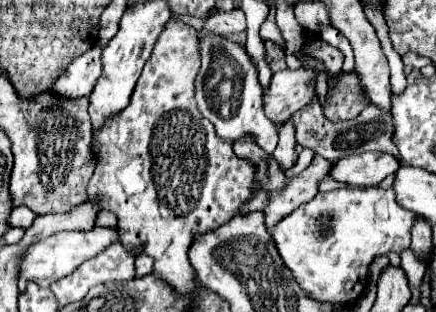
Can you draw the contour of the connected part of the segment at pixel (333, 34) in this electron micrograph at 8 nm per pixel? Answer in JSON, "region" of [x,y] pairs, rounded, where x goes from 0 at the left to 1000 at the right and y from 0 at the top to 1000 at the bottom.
{"region":[[[750,74],[732,80],[732,119],[736,119],[741,131],[750,131],[755,144],[764,144],[764,151],[782,157],[782,170],[791,176],[787,221],[791,221],[791,228],[800,228],[800,221],[810,215],[810,163],[805,163],[805,144],[800,144],[796,119],[791,119],[778,93],[768,93],[764,80],[750,80]]]}

